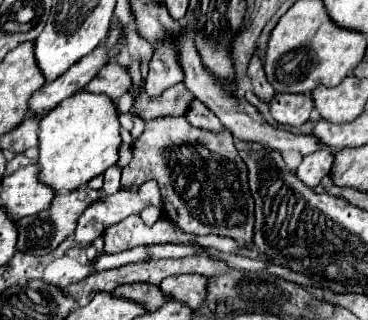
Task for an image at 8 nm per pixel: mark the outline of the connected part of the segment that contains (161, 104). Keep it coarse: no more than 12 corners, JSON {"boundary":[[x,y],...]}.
{"boundary":[[142,79],[134,110],[144,120],[184,116],[194,96],[180,82],[150,100]]}

